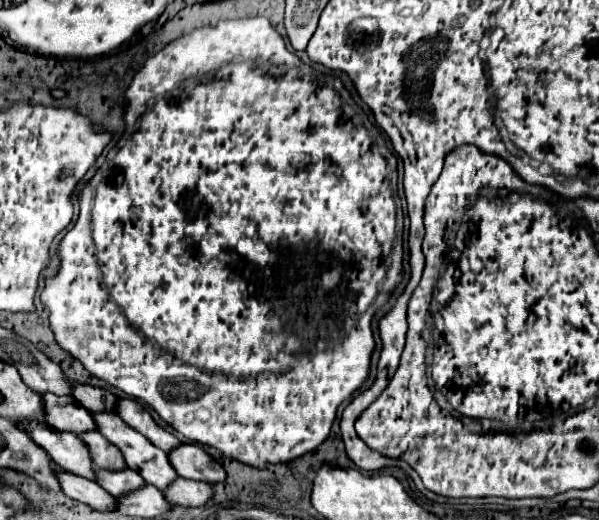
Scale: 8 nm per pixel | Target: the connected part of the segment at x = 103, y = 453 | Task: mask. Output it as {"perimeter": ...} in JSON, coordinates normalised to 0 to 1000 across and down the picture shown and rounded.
{"perimeter":[[[154,829],[154,833],[144,833],[137,840],[137,848],[150,860],[150,875],[154,875],[154,887],[160,898],[174,898],[177,906],[207,906],[214,902],[214,894],[207,890],[207,879],[200,875],[200,863],[187,860],[187,852],[177,852],[177,844]]]}

